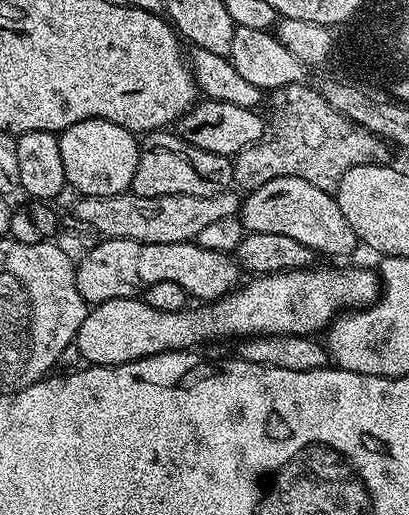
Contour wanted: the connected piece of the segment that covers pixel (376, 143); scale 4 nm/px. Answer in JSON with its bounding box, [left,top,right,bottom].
[233,83,387,193]

